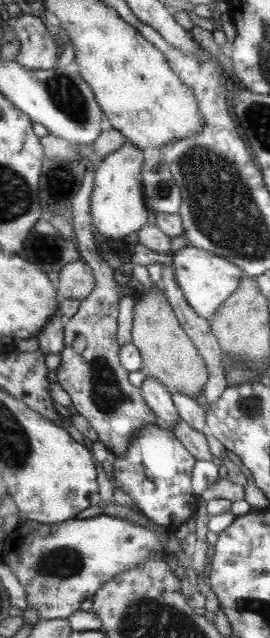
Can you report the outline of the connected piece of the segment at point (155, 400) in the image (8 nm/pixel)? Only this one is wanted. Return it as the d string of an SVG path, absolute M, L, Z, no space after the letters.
M146 376L140 391L147 404L157 414L161 425L172 430L173 426L179 422L180 416L168 388L165 388L165 385L161 384L157 378Z

